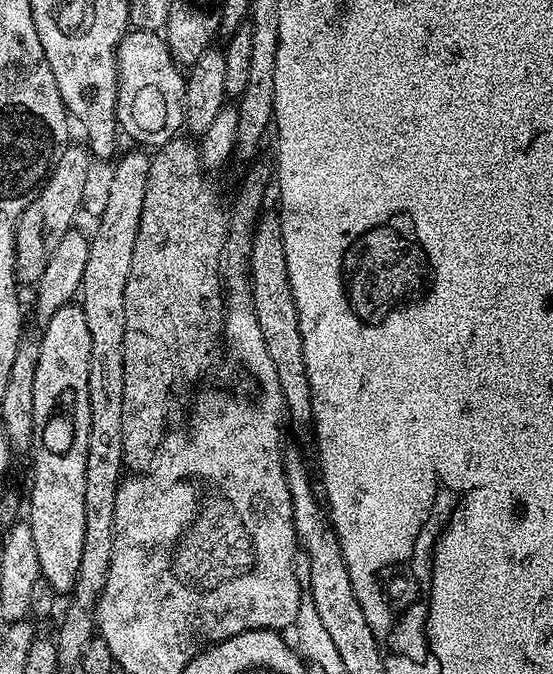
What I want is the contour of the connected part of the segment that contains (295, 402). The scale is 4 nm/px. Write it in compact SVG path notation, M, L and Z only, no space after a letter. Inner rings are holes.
M261 211L252 235L252 249L248 259L248 275L252 281L252 301L258 326L262 326L262 338L270 358L274 358L274 370L278 370L278 382L284 395L286 416L296 424L313 423L312 391L310 378L306 378L306 362L302 354L302 334L298 326L298 312L290 290L290 278L286 270L286 250L282 246L282 226L275 211Z

